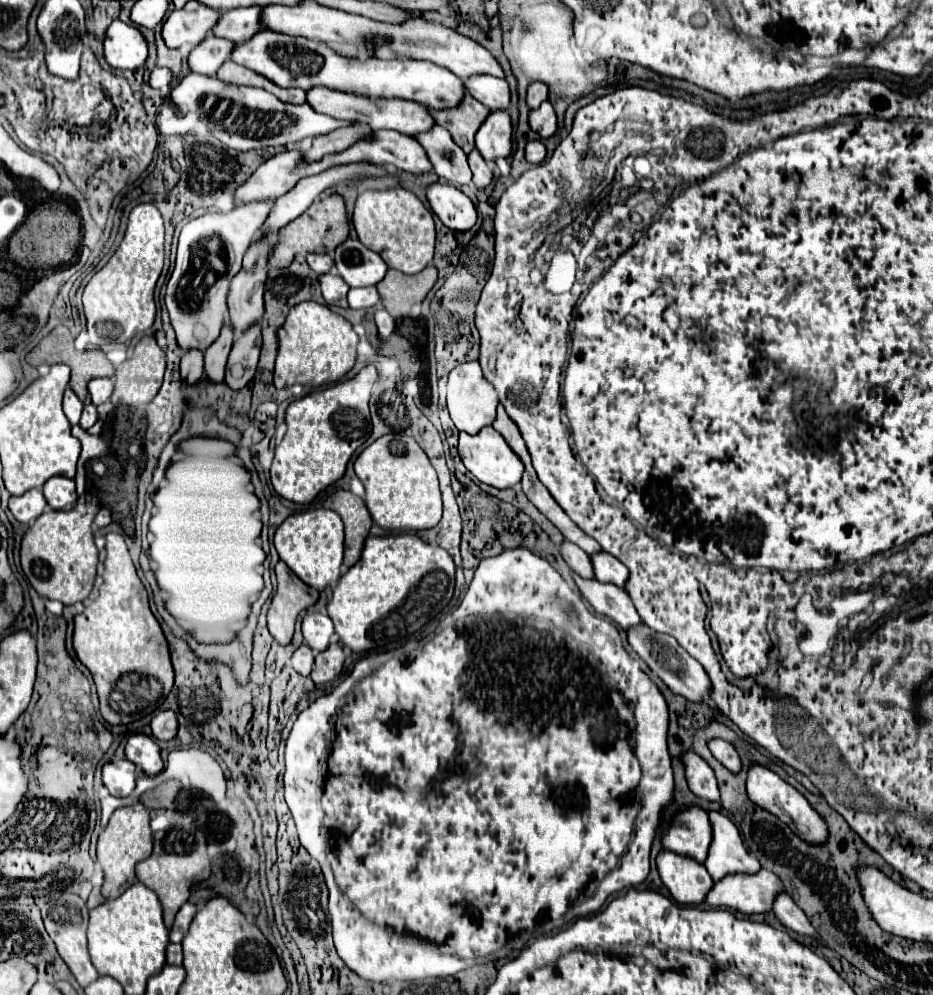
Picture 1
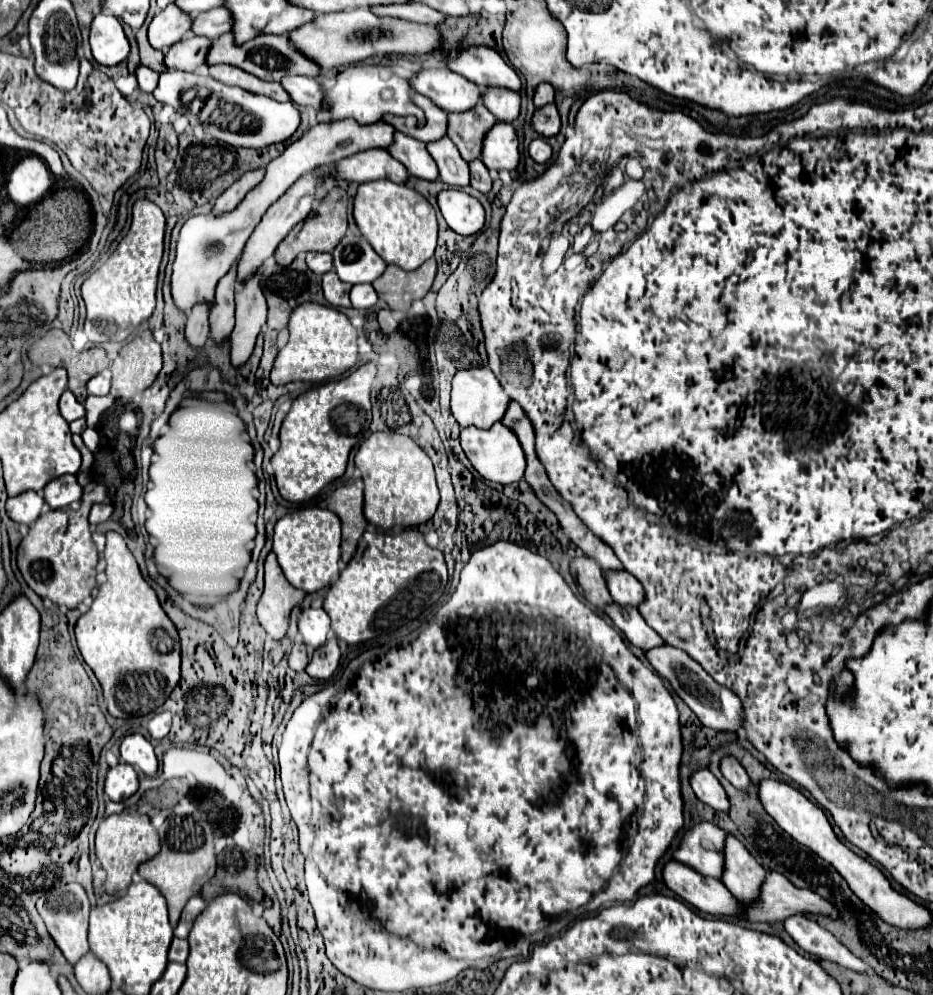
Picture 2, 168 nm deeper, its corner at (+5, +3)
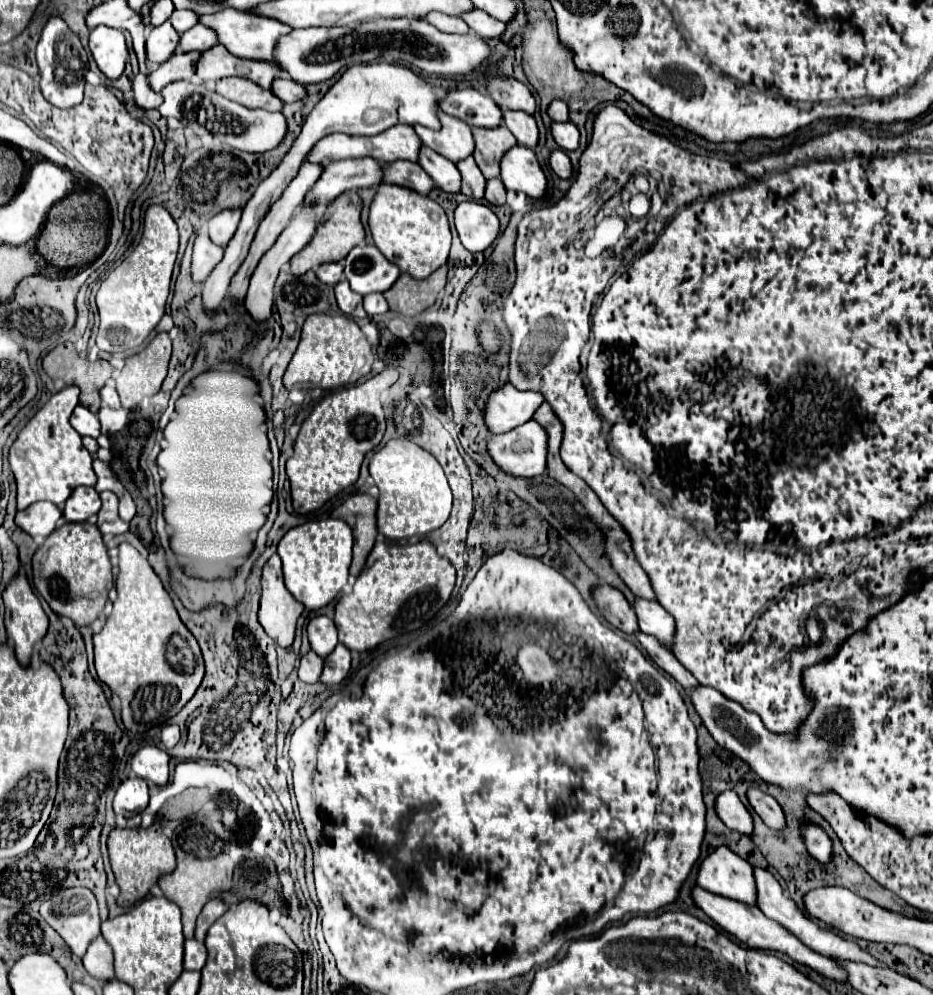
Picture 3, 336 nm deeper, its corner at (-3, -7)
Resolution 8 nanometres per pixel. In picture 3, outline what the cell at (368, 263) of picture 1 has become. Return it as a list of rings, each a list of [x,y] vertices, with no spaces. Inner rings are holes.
[[[361,244],[355,246],[345,258],[345,278],[351,284],[351,290],[357,294],[385,292],[399,278],[399,268],[391,264],[377,246]]]

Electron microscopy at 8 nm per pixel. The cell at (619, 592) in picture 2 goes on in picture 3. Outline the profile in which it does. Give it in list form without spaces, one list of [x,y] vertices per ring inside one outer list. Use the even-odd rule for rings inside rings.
[[[643,598],[635,600],[633,610],[637,614],[641,632],[655,636],[665,646],[669,646],[669,640],[675,632],[675,626],[673,626],[675,620],[669,616],[669,612],[665,612],[659,602],[649,602],[649,600],[643,600]]]

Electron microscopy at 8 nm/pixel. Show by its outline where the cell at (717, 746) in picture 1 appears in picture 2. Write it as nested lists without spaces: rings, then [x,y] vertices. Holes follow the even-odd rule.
[[[733,756],[723,758],[723,762],[721,762],[721,772],[723,772],[723,776],[725,776],[735,788],[739,788],[739,790],[747,790],[747,788],[751,786],[751,778],[747,776],[745,768],[743,768]]]

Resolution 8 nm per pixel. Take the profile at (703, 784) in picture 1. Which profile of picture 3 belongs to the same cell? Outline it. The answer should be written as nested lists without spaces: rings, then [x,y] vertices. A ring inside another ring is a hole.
[[[725,790],[715,798],[715,812],[727,828],[737,830],[741,834],[751,834],[751,830],[753,830],[751,814],[741,804],[741,800],[737,798],[737,794],[733,790]]]

